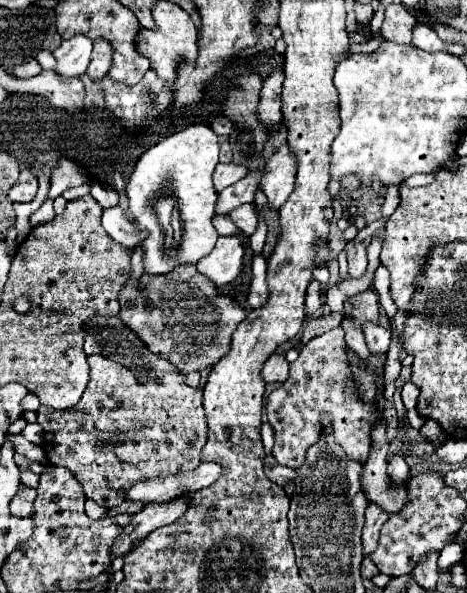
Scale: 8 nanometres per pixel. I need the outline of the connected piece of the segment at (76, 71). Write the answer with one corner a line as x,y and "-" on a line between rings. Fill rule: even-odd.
75,35
71,39
65,39
55,51
57,59
55,71
61,77
79,77
87,71
89,59
91,59
91,39
87,35

